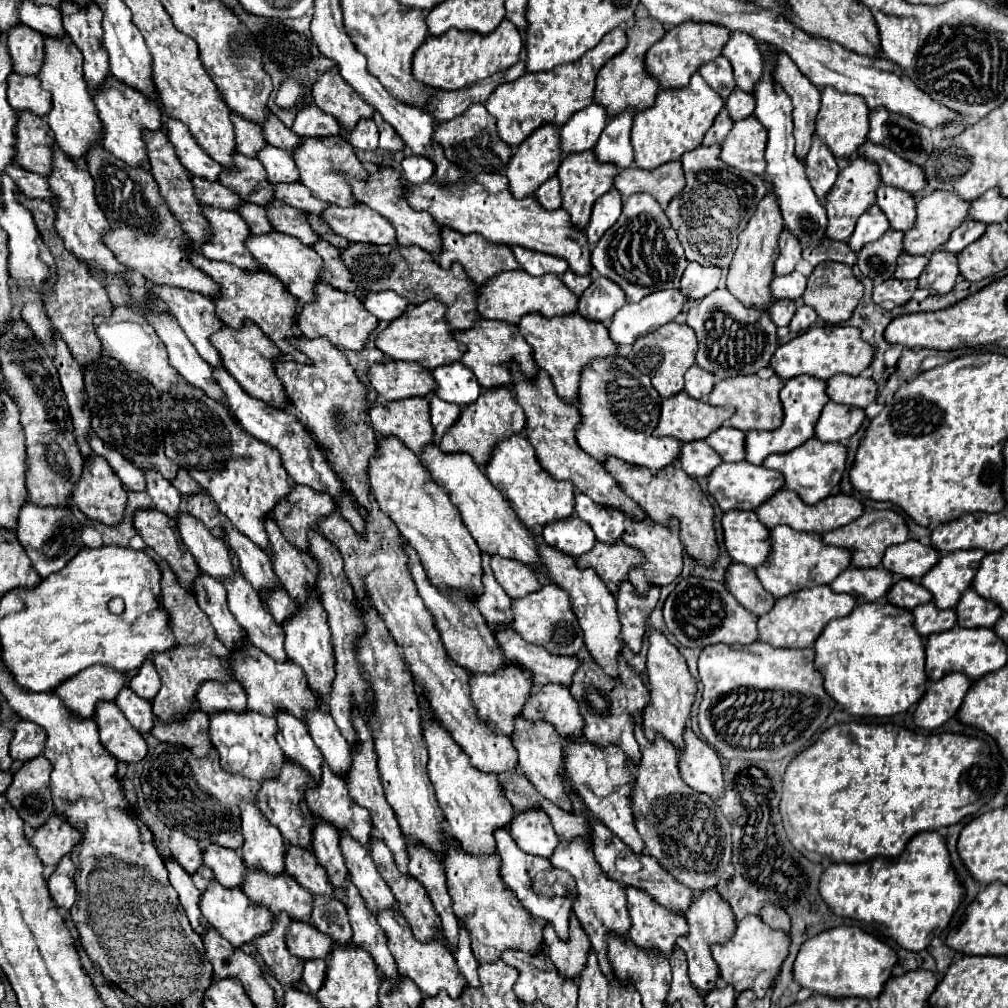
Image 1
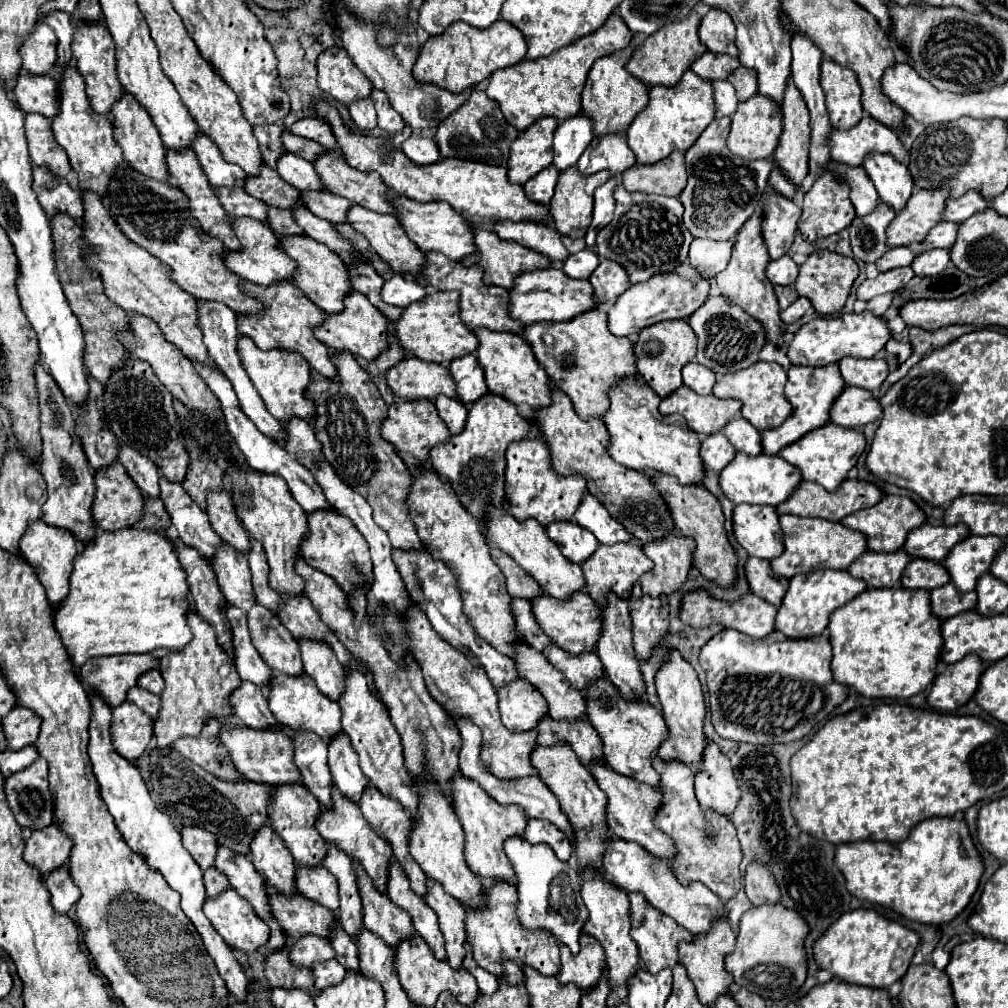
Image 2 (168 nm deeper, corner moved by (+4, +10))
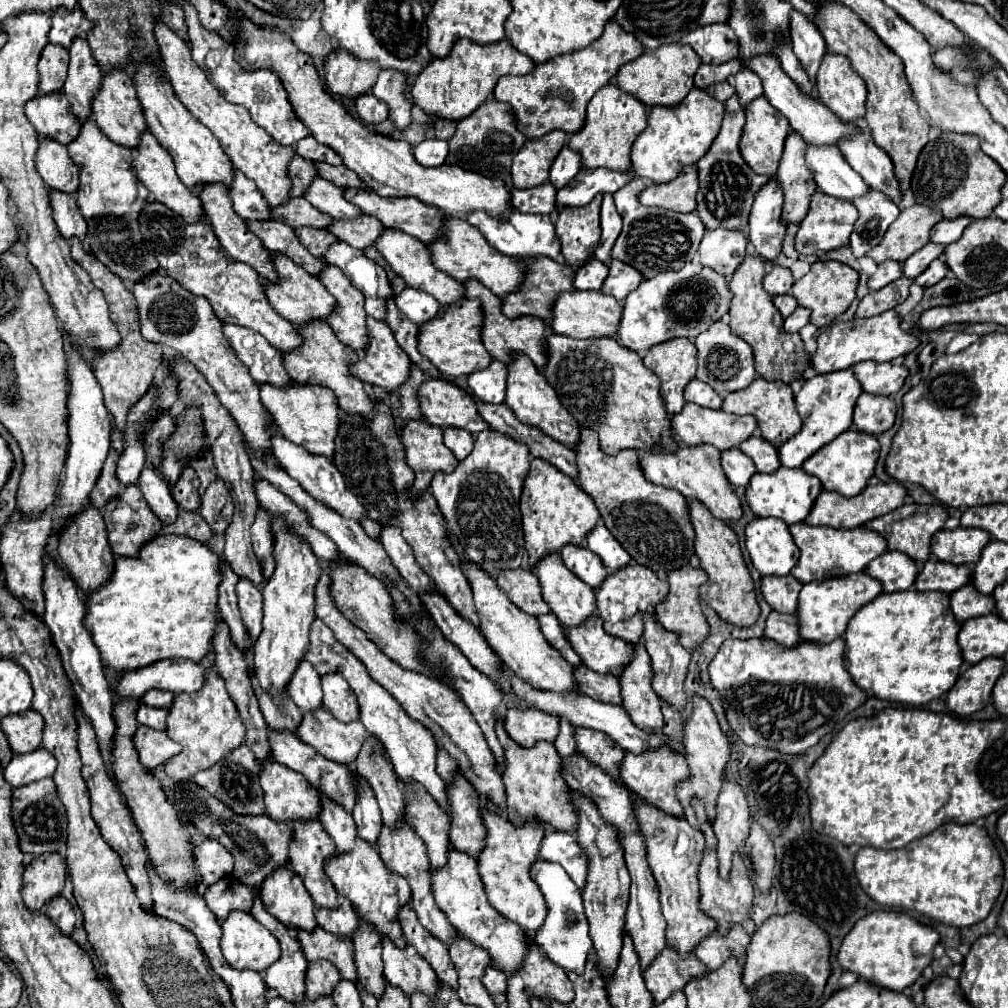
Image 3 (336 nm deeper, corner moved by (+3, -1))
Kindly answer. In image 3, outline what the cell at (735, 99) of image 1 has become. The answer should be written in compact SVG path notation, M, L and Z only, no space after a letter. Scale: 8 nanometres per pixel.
M742 67L742 69L738 71L738 75L732 77L732 85L734 85L736 93L738 93L738 99L740 99L740 105L742 105L742 107L746 107L746 105L748 105L750 101L754 101L756 97L764 95L764 91L762 91L762 81L760 81L758 75L756 75L752 69L748 69L748 67Z

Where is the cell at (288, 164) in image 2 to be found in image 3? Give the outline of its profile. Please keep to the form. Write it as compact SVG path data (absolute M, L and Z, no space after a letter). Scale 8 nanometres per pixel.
M314 177L310 187L304 193L304 199L308 199L308 203L312 203L316 209L330 215L332 219L350 219L350 215L362 213L360 209L354 209L342 197L342 193L344 191L340 187L336 187L334 183L330 183L322 177Z

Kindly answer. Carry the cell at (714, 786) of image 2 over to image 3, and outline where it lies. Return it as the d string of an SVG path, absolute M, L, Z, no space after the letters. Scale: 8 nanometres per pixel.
M722 781L712 829L718 839L716 853L720 863L720 875L726 879L730 873L732 855L738 851L738 845L742 845L750 831L750 807L742 787L736 781Z

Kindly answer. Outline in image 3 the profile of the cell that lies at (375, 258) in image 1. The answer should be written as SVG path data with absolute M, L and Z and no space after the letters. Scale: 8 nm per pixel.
M466 279L462 285L464 285L464 297L466 299L478 299L482 303L482 313L484 313L482 343L484 343L486 351L502 363L508 363L512 353L524 353L534 361L534 365L538 369L542 369L546 365L546 337L544 337L546 325L544 325L544 321L538 317L532 317L532 315L508 319L500 313L500 299L492 291L488 291L488 287L484 287L478 279Z

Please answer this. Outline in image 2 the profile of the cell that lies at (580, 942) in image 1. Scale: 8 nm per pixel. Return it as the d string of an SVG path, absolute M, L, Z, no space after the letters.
M581 934L581 952L571 954L569 948L561 944L561 972L559 982L561 984L575 984L581 990L591 990L601 980L605 968L605 952L597 940L593 940L589 934Z

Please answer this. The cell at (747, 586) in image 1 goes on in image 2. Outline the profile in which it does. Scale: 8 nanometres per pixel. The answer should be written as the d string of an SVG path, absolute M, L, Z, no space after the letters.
M749 558L745 564L745 572L747 572L747 580L749 580L753 594L767 600L769 604L775 604L775 606L781 604L781 600L787 592L789 580L775 576L771 570L771 564L767 560Z

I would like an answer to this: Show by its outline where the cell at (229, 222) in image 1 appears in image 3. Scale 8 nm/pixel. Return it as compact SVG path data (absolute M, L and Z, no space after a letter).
M270 253L274 259L274 269L278 273L278 281L266 281L264 283L264 293L266 299L270 301L270 307L278 311L282 317L286 317L292 323L302 323L302 319L324 319L332 309L334 309L334 299L328 295L326 287L320 283L316 275L310 275L302 267L290 261L290 257L282 253Z

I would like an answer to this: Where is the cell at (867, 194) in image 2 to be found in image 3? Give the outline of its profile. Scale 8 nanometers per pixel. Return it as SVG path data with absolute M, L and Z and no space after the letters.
M810 147L806 163L814 175L818 189L832 197L842 197L852 201L868 193L864 179L846 163L838 147Z

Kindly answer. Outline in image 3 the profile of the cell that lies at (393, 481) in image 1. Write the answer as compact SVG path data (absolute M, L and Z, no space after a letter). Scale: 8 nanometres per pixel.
M464 555L460 561L460 569L464 573L464 577L470 581L472 593L474 593L474 605L476 605L476 613L480 617L480 633L486 639L486 643L490 645L490 649L494 649L494 653L498 653L498 657L516 673L522 675L524 679L530 679L530 683L534 683L534 687L542 687L548 691L568 691L568 689L576 689L574 687L574 677L572 677L572 665L566 663L558 651L554 651L546 639L542 639L540 631L538 631L538 621L532 615L526 615L524 611L520 611L508 597L506 591L502 591L498 587L498 583L476 563L470 563Z

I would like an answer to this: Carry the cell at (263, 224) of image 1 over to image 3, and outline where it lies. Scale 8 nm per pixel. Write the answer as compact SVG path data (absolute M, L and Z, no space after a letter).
M298 227L296 237L314 257L322 257L322 251L326 251L326 247L336 241L336 237L330 235L326 229L310 229L310 227Z

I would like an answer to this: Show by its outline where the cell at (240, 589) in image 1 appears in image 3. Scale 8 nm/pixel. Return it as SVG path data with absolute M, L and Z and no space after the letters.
M300 661L290 683L286 685L288 695L302 711L312 711L318 705L322 707L322 689L320 689L320 675L310 667L310 663Z

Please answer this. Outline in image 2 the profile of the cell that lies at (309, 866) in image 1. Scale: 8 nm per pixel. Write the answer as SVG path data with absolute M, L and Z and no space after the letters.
M297 864L297 890L305 898L309 898L329 910L339 908L337 878L333 878L323 866L305 868L305 866Z

